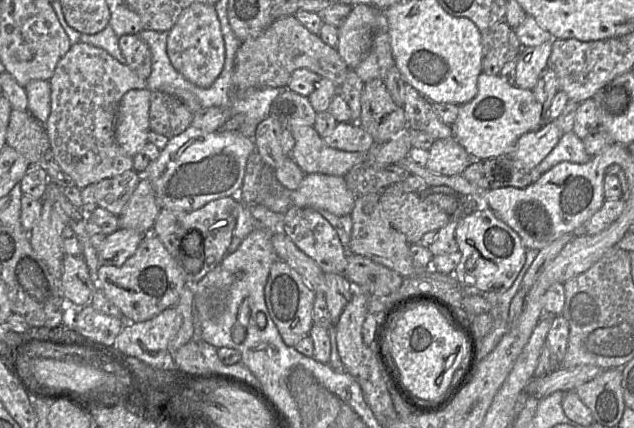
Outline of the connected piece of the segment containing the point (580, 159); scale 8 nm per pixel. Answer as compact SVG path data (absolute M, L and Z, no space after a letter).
M571 131L563 133L557 145L536 168L543 174L562 161L584 164L590 159L591 156L586 153L583 142Z

